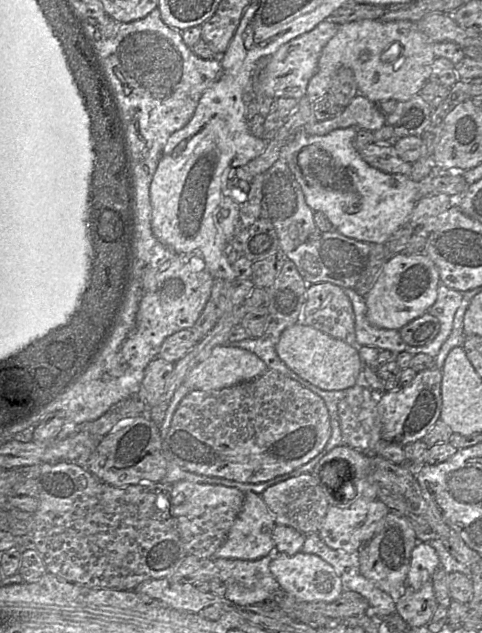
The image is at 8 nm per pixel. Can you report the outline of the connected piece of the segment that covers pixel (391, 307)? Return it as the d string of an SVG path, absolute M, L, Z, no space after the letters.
M396 254L383 265L373 287L365 296L367 317L376 327L400 330L427 313L436 301L440 283L438 270L426 254Z

